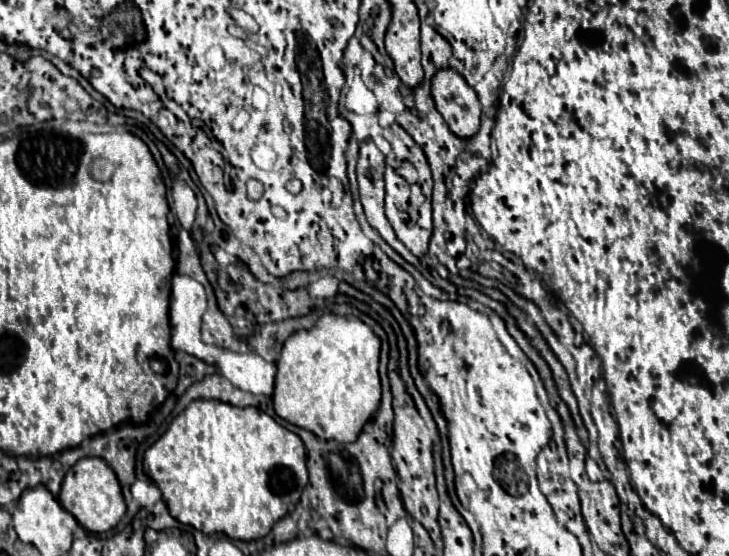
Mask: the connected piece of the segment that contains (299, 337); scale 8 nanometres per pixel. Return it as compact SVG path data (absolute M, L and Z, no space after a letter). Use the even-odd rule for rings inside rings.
M324 314L314 328L294 332L282 346L272 396L275 413L318 438L354 442L380 406L380 340L352 316Z

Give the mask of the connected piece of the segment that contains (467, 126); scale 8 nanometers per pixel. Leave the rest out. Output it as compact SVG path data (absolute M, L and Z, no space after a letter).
M440 70L432 80L432 96L452 134L468 138L480 130L482 106L478 94L462 76L452 70Z

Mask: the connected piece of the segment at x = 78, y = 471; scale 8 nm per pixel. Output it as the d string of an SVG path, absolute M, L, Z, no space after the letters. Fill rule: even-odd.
M82 458L82 460L78 460L66 472L58 500L60 500L62 508L66 512L70 512L80 522L80 526L84 530L94 532L94 534L102 534L102 532L112 530L126 512L126 504L124 504L122 490L120 490L120 484L116 480L116 474L100 458Z

